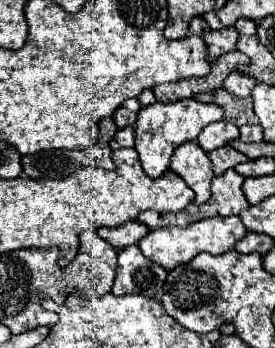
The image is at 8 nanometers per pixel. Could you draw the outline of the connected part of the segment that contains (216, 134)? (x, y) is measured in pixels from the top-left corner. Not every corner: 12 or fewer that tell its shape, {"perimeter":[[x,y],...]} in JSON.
{"perimeter":[[215,122],[197,138],[205,150],[217,150],[239,138],[231,122]]}

